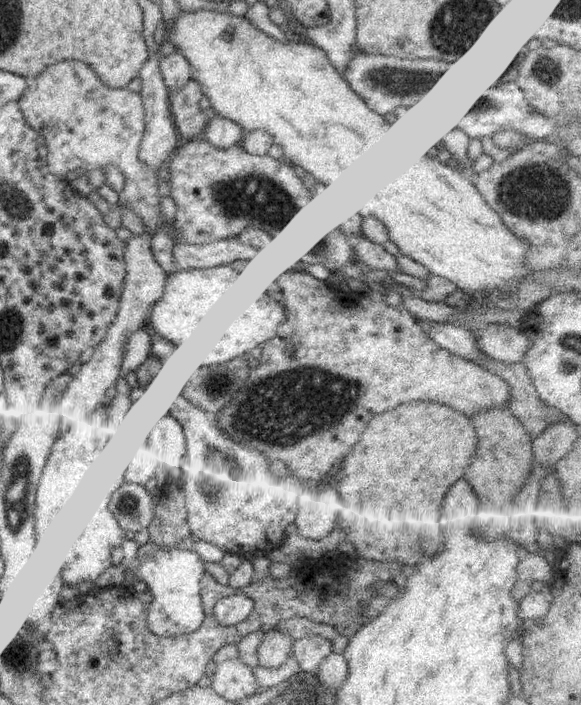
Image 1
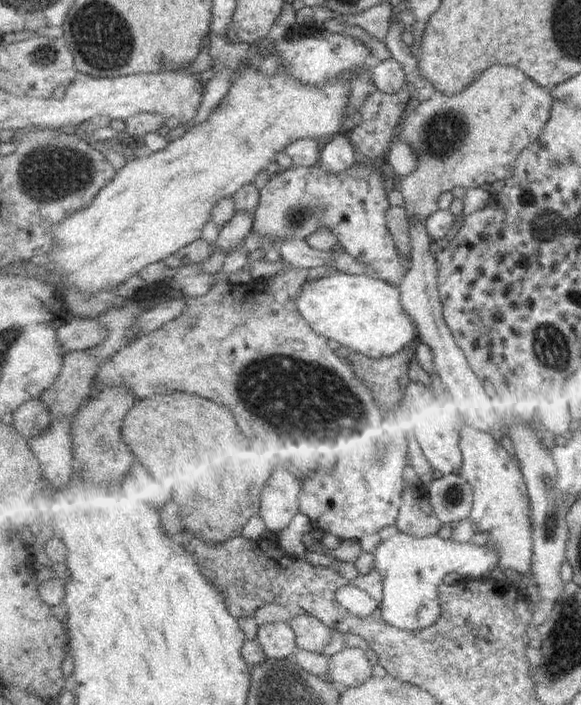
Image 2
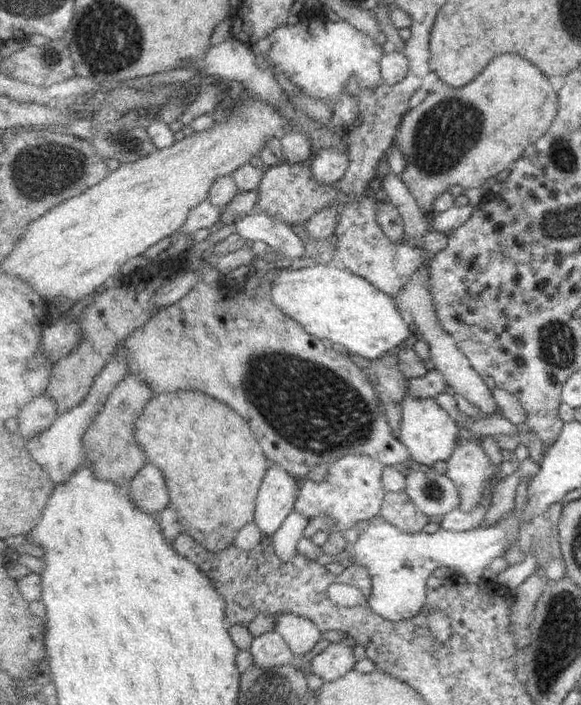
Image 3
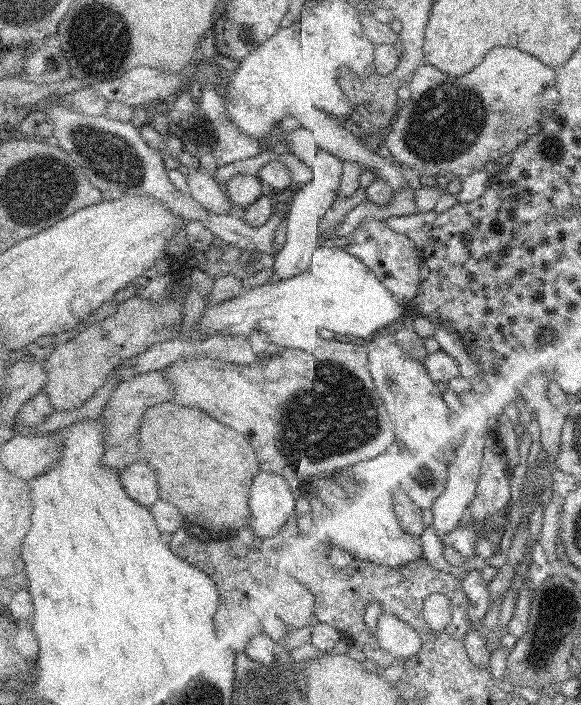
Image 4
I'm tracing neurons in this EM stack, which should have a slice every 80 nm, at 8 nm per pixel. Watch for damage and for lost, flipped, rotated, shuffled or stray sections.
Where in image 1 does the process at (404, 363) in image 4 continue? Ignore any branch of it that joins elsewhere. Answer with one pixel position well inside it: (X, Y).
(164, 446)

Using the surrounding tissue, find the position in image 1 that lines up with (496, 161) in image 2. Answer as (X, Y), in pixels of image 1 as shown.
(70, 148)

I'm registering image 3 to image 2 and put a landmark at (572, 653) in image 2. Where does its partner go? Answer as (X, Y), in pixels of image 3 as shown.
(568, 650)

